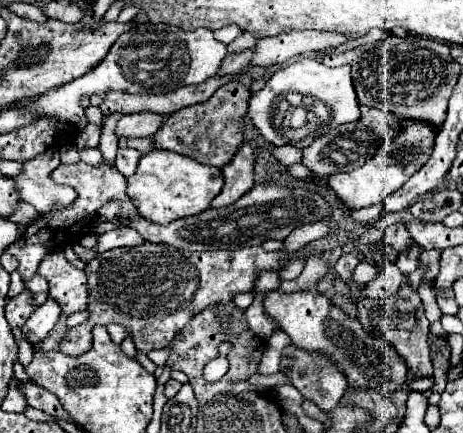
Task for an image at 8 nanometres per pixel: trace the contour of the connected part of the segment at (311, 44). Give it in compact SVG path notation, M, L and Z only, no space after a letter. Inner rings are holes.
M317 30L285 32L279 36L271 36L271 38L261 38L259 44L255 46L255 56L251 58L251 64L245 70L253 68L253 66L267 68L273 64L283 64L283 62L291 60L293 56L305 56L315 50L339 46L353 38L357 38L357 36L341 36L341 34L317 32Z

